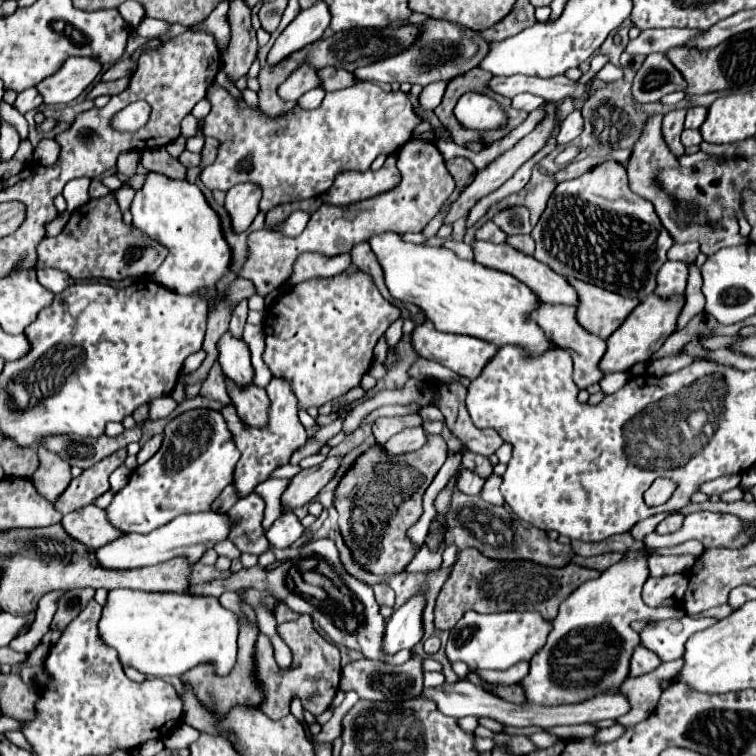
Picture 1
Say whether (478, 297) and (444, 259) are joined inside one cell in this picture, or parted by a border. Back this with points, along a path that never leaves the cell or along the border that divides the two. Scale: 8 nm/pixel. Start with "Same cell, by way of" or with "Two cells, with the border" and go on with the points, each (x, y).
Same cell, by way of (465, 286)

